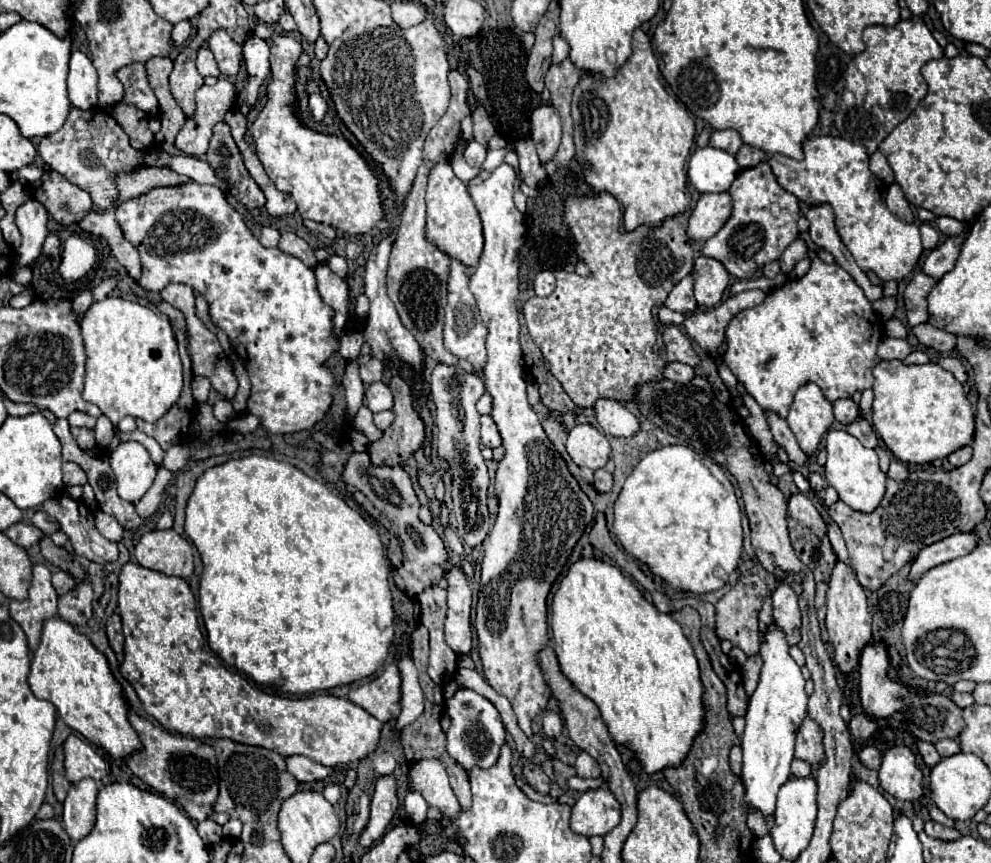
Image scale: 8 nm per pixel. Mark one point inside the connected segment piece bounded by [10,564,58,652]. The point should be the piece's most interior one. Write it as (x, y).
(42, 603)

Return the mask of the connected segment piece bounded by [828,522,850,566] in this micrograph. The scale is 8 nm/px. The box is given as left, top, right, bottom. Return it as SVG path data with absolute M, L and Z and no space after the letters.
M834 522L828 526L828 536L830 536L832 548L834 548L834 552L838 554L838 558L840 558L840 560L842 560L846 566L850 566L850 556L848 556L846 544L844 544L844 540L842 540L842 534L840 534L840 530L836 528L836 524L834 524Z

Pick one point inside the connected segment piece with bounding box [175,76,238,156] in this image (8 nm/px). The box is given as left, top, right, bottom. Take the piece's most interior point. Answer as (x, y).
(212, 102)

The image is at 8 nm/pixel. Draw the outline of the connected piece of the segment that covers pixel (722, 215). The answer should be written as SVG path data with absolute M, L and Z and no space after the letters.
M728 192L702 194L688 218L686 226L688 238L706 242L724 226L724 222L730 218L730 212L732 212L732 200Z

